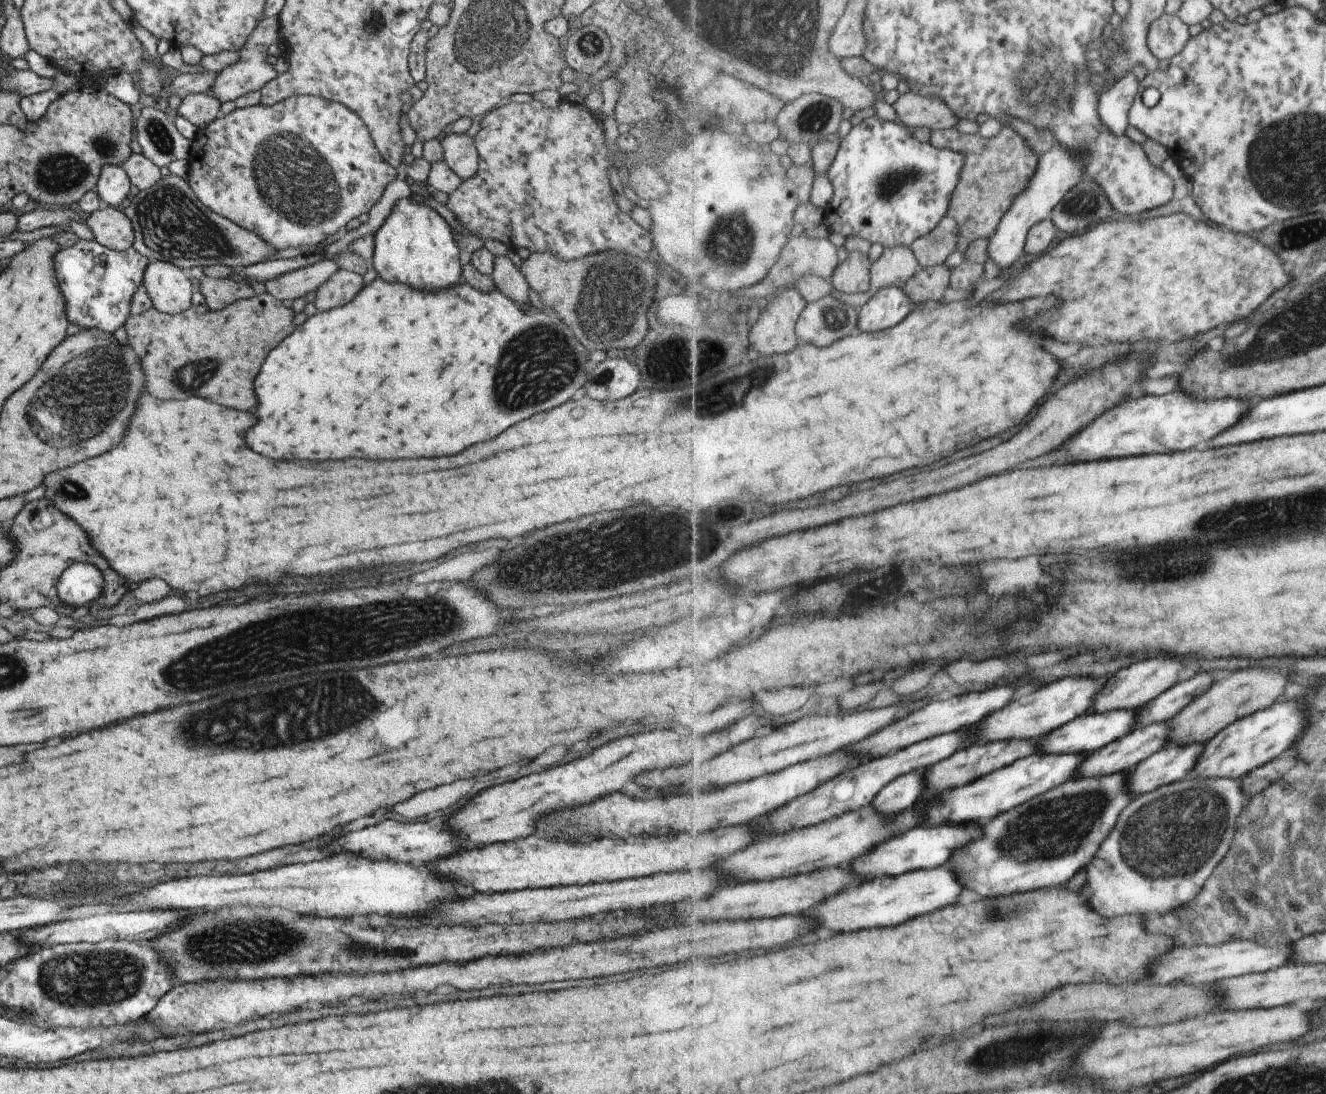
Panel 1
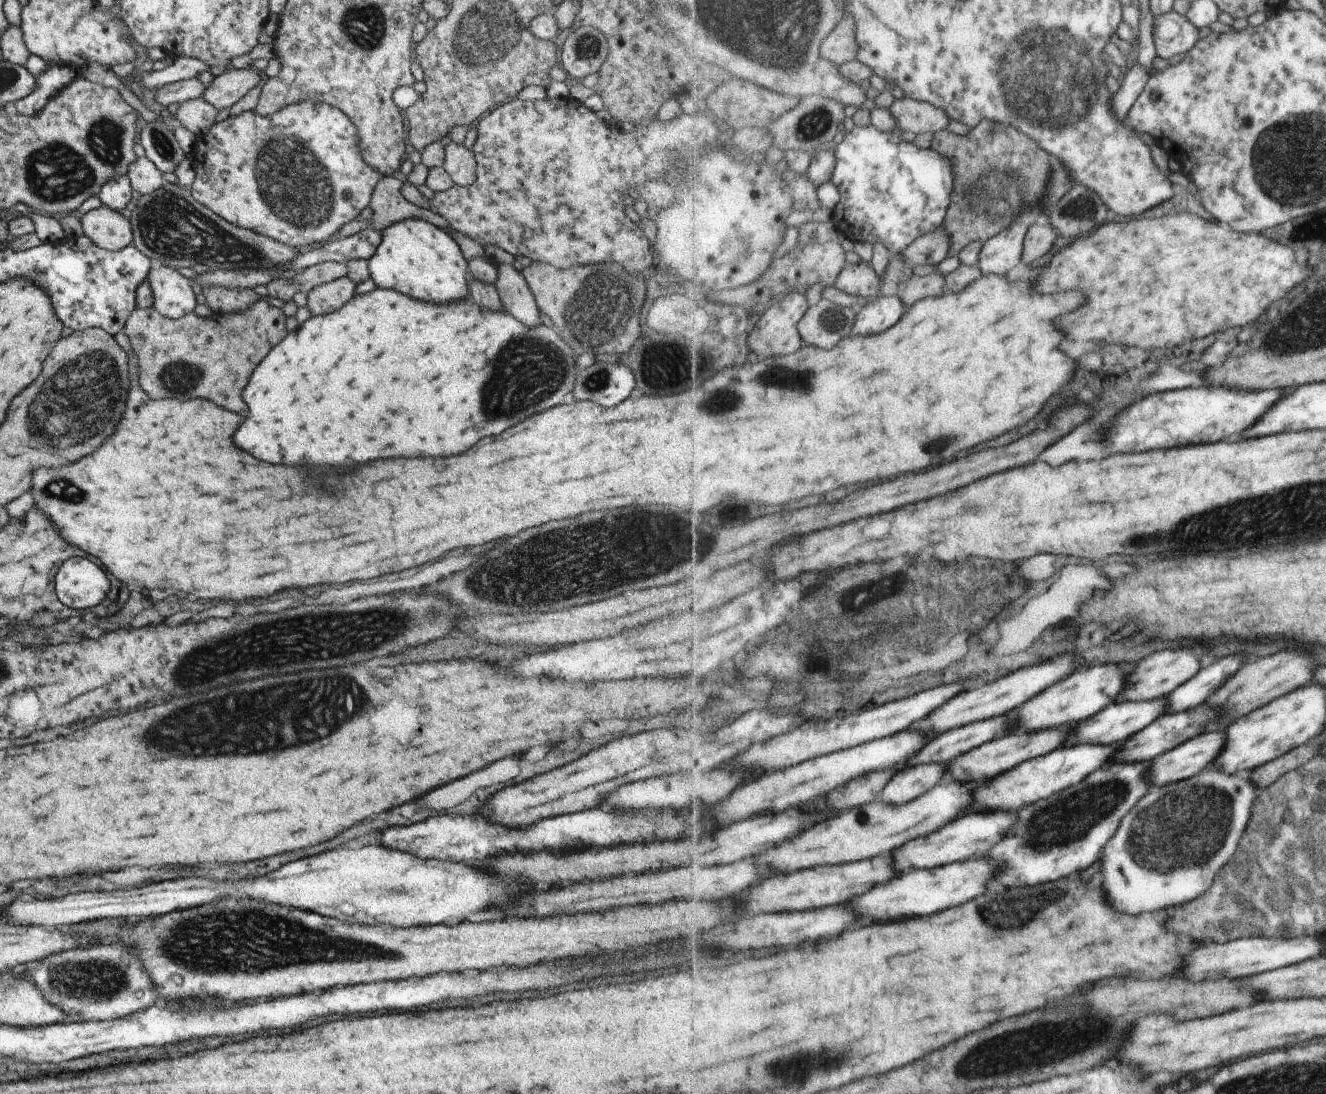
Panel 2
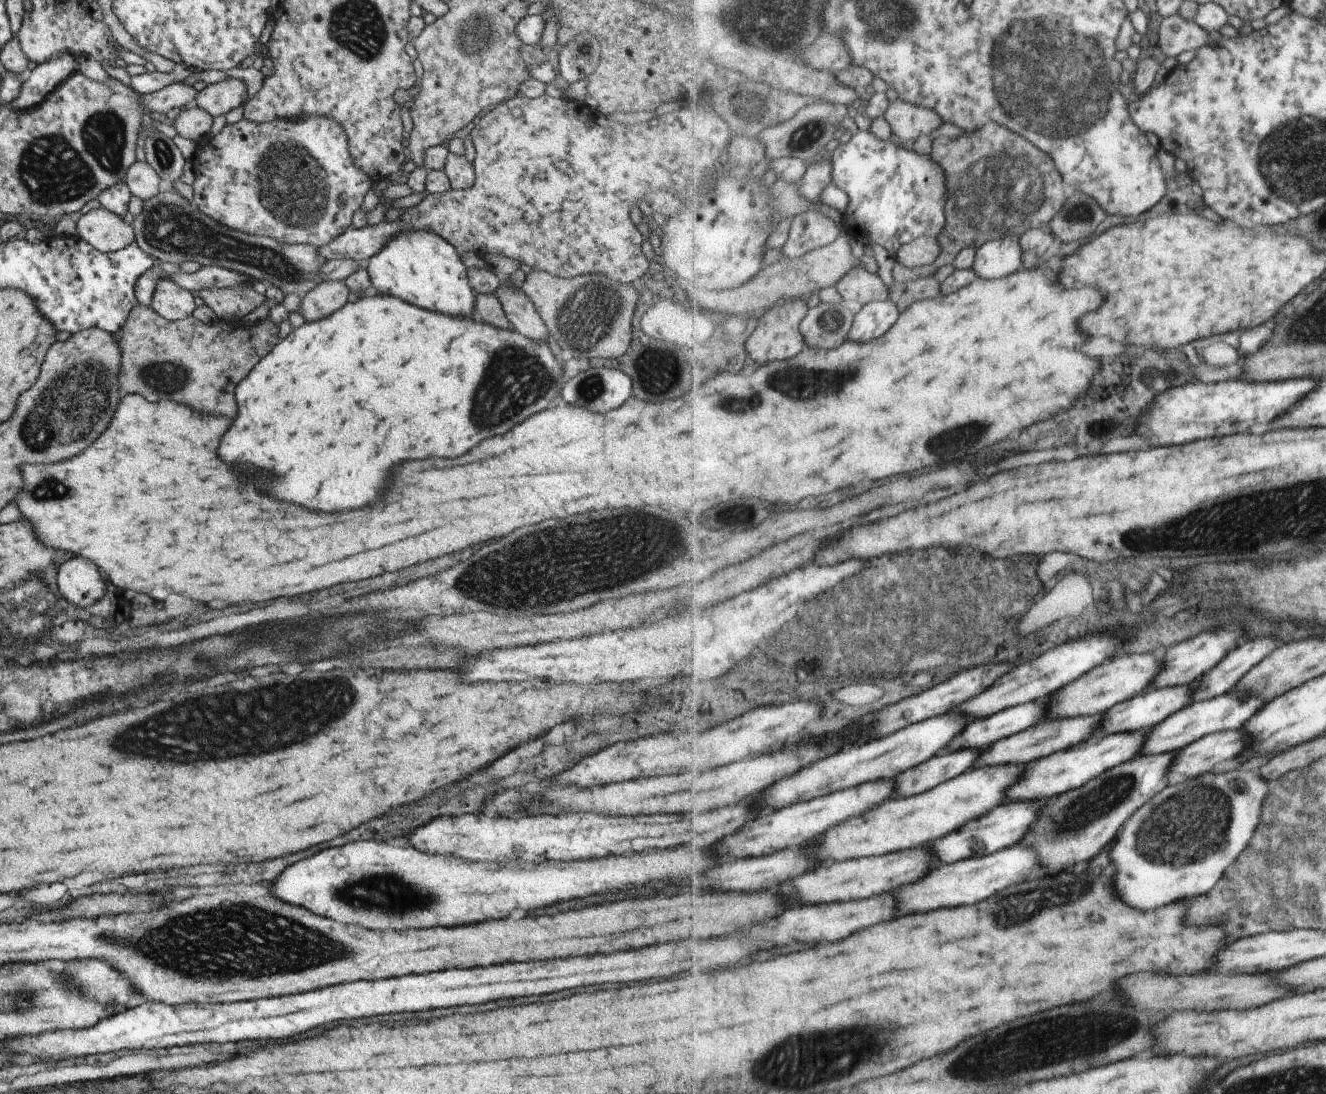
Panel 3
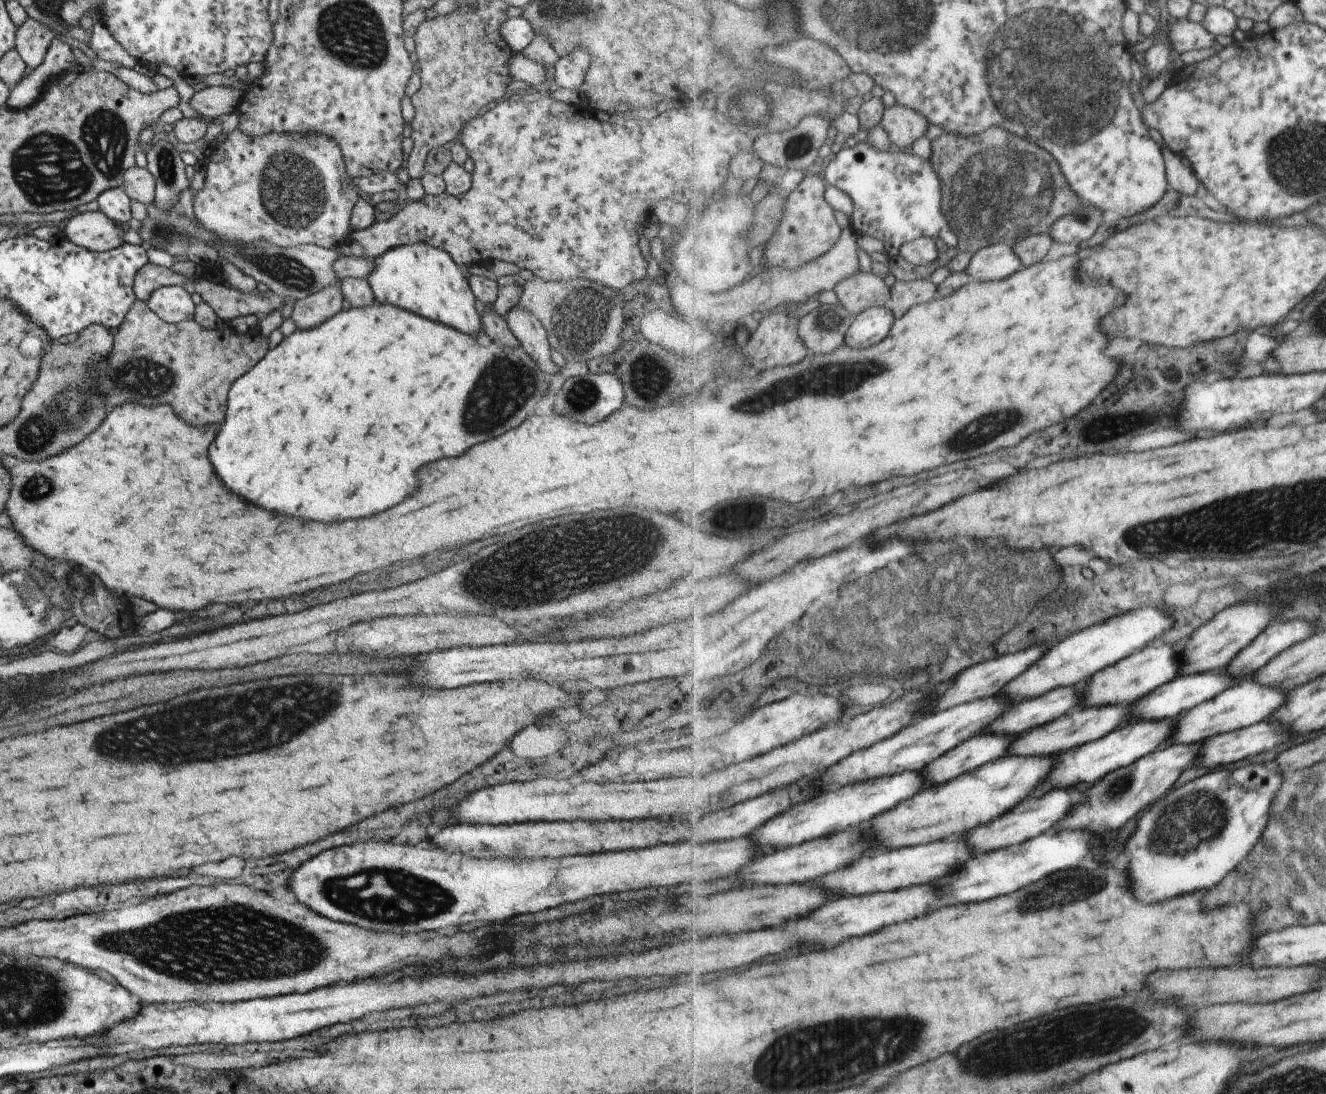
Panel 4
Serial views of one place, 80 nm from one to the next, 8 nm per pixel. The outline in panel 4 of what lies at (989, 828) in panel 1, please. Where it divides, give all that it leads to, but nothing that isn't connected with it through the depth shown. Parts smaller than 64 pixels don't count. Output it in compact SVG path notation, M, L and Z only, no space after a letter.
M1171 744L1161 747L1129 766L1106 774L1092 785L1081 785L1088 799L1083 804L1075 805L1072 811L1054 826L1053 832L1097 829L1103 833L1117 834L1127 830L1140 813L1170 791L1183 770L1196 764L1202 744Z

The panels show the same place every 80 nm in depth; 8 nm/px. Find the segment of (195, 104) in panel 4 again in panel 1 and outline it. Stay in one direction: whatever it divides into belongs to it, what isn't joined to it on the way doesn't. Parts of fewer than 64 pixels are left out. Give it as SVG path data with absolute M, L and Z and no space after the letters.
M276 17L261 18L255 28L252 28L245 42L236 50L238 59L218 72L212 87L208 90L220 104L223 101L233 101L246 92L259 90L265 83L279 75L273 65L267 62L267 48L269 48L269 44L276 42L280 31L281 26Z

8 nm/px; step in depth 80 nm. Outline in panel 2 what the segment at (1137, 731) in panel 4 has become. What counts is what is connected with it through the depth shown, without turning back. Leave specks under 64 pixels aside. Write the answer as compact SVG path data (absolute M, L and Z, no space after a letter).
M1075 744L1057 748L1051 754L1022 762L1019 766L1001 773L988 783L977 787L974 808L971 812L1016 812L1024 806L1049 798L1058 792L1063 792L1070 786L1083 782L1092 772L1115 762L1117 751L1119 751L1119 744L1091 746Z

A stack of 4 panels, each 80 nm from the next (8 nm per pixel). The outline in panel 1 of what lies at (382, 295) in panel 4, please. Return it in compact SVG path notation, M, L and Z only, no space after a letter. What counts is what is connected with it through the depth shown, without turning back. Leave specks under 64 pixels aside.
M400 198L393 203L391 212L383 219L379 228L372 234L372 259L369 264L381 280L403 283L411 288L422 290L439 290L461 282L461 250L455 247L447 223L427 204Z

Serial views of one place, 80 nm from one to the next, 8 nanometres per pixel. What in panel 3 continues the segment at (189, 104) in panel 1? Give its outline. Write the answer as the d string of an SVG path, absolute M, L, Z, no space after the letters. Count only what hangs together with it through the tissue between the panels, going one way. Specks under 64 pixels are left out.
M194 104L191 108L180 111L172 126L181 137L199 142L208 136L212 118L206 110Z

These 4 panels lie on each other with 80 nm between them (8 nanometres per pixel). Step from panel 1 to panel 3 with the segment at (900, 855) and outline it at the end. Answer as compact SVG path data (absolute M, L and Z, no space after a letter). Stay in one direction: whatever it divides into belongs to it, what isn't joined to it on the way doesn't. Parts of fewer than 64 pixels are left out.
M1053 798L1047 801L1009 801L1000 804L997 808L987 811L987 814L965 823L965 828L951 832L945 838L921 846L932 846L934 854L943 862L951 864L971 857L987 856L1001 849L1014 847L1027 834L1032 824L1040 817L1045 805L1052 803Z

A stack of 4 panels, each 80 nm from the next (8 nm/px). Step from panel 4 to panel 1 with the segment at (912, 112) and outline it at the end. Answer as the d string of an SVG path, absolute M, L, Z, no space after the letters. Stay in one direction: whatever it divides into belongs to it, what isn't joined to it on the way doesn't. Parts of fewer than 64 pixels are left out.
M904 93L893 104L897 120L912 129L928 128L945 131L959 124L956 112L939 95L928 97L923 93Z

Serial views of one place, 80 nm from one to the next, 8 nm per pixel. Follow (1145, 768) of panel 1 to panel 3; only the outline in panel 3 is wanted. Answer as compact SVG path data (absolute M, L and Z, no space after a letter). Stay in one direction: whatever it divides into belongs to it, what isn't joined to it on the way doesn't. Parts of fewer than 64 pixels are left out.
M1242 728L1208 734L1178 751L1169 774L1174 779L1192 779L1208 773L1219 762L1241 758L1249 743L1250 737Z

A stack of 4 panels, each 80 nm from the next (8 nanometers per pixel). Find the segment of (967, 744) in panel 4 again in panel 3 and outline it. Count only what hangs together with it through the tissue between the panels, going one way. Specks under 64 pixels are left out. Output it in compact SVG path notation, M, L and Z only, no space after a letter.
M968 749L958 753L935 755L931 760L898 774L895 784L895 797L909 798L933 790L941 783L958 777L978 763L984 749Z

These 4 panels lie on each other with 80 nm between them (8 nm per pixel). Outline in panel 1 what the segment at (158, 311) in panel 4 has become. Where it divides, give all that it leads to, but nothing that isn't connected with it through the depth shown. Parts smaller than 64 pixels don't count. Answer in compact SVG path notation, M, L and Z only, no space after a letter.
M149 261L142 272L148 304L159 312L174 315L188 309L191 296L190 276L169 261Z

